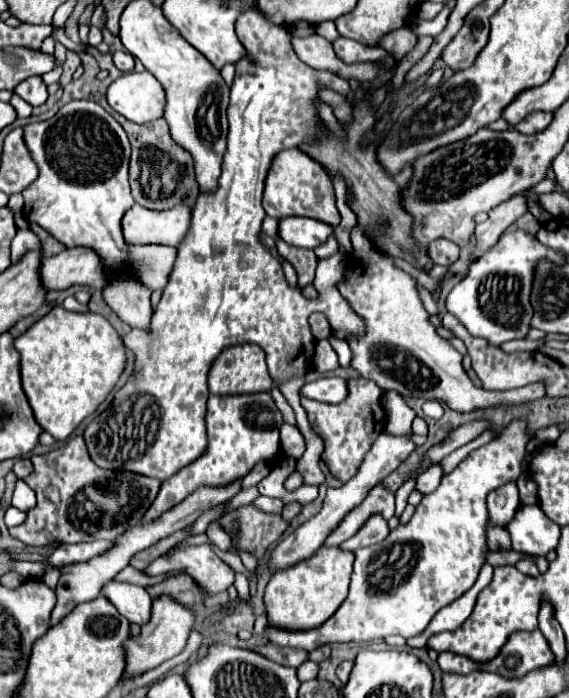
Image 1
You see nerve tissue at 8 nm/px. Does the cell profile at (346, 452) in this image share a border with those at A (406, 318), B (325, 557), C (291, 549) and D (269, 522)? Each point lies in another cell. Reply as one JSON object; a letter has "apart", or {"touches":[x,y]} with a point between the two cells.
{"A":{"touches":[372,380]},"B":"apart","C":{"touches":[364,458]},"D":"apart"}

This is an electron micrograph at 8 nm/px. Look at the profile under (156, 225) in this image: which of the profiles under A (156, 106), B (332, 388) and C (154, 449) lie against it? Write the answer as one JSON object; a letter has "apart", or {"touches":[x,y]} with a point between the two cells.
{"A":"apart","B":"apart","C":{"touches":[188,229]}}

